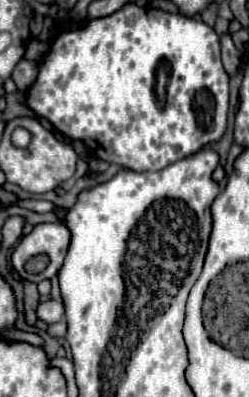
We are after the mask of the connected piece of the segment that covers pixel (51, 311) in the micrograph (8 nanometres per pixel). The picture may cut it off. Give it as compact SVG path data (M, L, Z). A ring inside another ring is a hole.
M61 298L57 300L45 300L39 304L37 308L37 316L47 322L47 324L53 324L53 322L59 322L63 316L65 316L65 304L61 304Z

